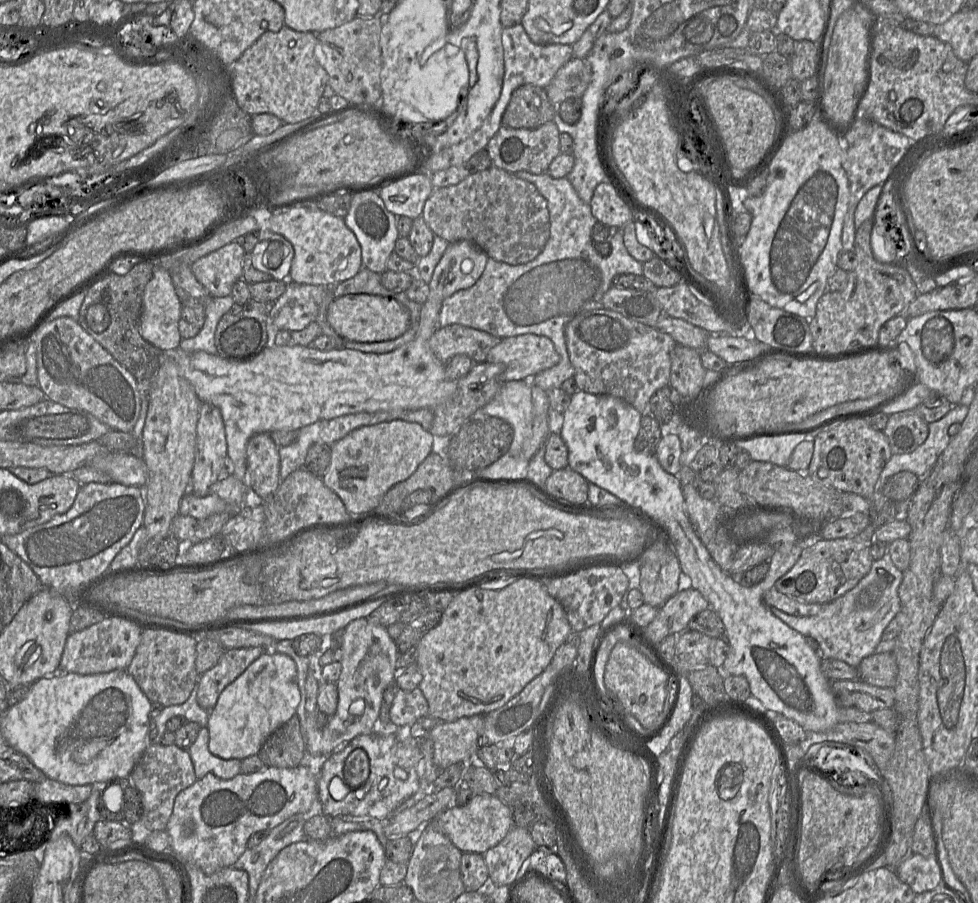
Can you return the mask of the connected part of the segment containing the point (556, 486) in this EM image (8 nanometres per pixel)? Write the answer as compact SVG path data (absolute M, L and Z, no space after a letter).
M566 467L554 470L543 485L551 494L575 503L588 502L588 481Z

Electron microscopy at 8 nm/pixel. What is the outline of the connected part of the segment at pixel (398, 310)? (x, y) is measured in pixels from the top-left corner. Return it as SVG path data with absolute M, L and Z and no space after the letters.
M347 294L334 299L327 309L327 321L343 339L372 343L393 340L410 325L409 310L397 300L369 294Z

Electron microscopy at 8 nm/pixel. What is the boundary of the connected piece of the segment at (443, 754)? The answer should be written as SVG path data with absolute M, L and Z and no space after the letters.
M484 715L440 722L430 733L437 768L443 770L456 763L476 761L483 727Z

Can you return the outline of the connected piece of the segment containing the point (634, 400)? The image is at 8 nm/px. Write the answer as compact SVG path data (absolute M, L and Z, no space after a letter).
M602 308L574 318L566 325L565 335L570 361L575 368L573 378L581 391L619 398L646 414L651 397L669 385L670 353L677 343L654 327Z

